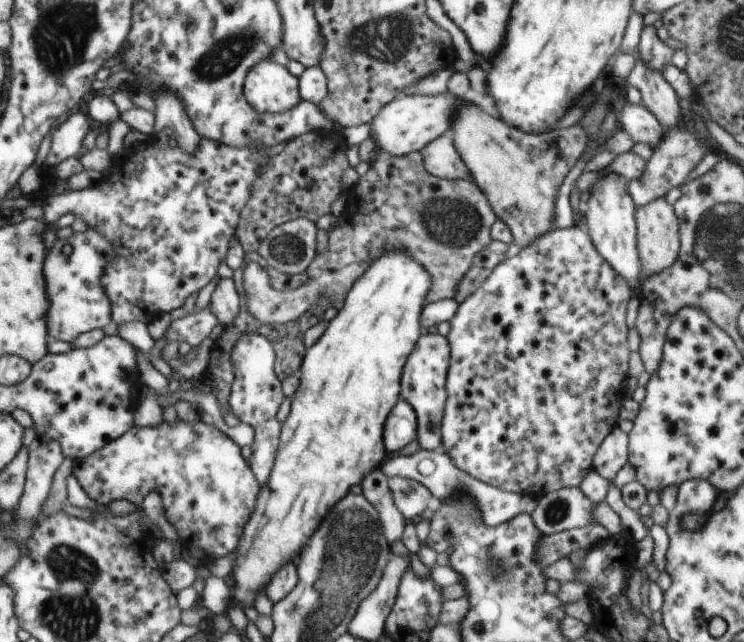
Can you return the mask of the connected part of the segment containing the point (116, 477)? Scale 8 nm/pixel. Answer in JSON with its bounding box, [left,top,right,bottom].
[72,418,262,558]

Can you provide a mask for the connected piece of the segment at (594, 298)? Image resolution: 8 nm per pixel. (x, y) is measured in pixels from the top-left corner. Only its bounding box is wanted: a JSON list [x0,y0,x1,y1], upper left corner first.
[443,225,632,497]

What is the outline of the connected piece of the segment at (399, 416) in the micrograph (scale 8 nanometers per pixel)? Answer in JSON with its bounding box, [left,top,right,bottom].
[384,399,417,454]

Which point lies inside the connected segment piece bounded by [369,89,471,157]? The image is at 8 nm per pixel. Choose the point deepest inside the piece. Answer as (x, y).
(407, 124)

